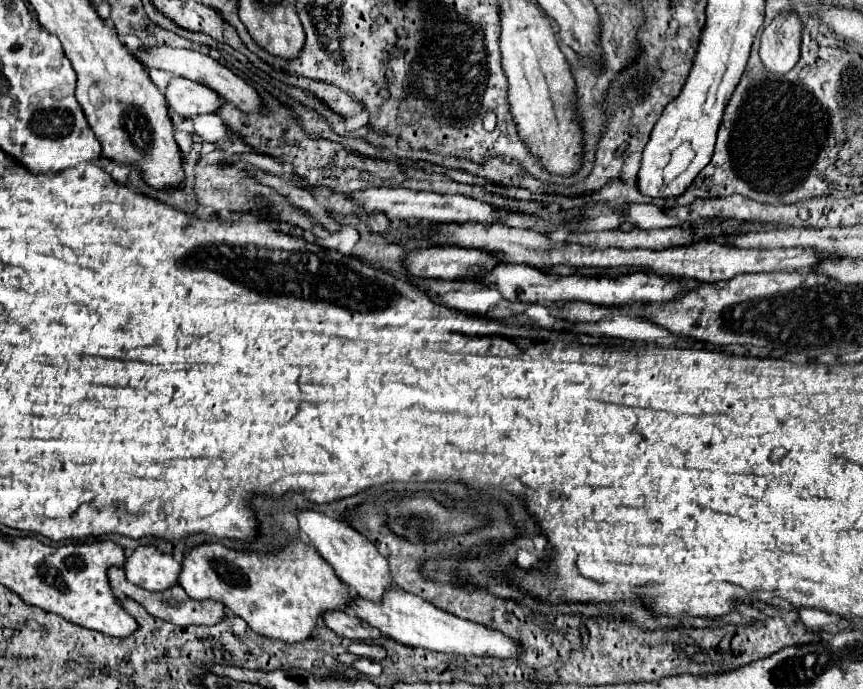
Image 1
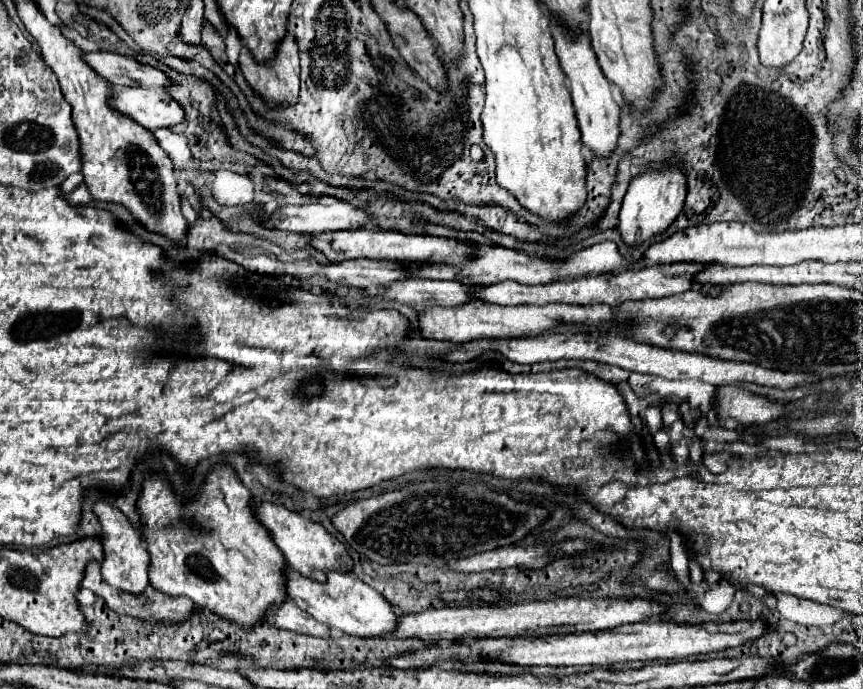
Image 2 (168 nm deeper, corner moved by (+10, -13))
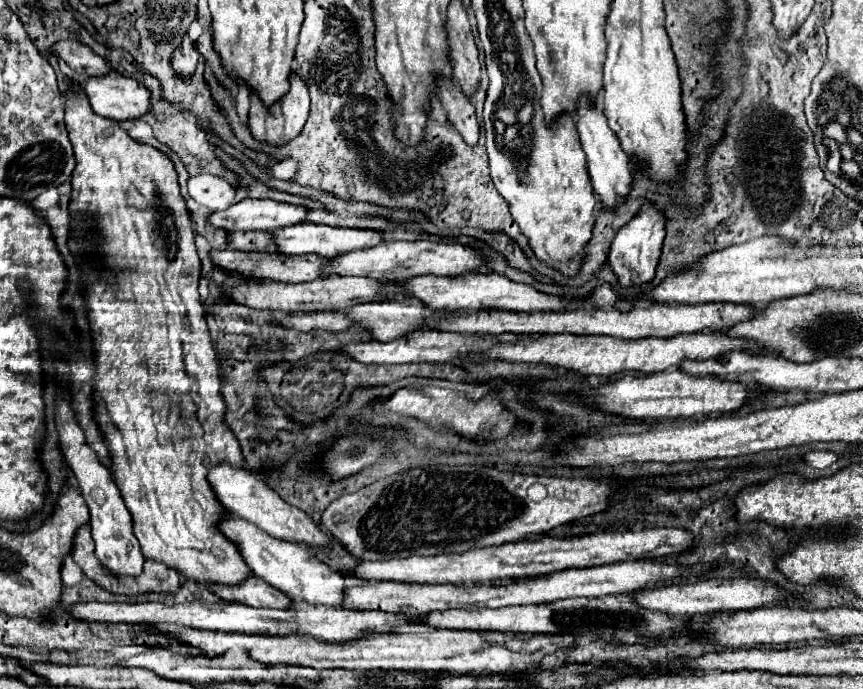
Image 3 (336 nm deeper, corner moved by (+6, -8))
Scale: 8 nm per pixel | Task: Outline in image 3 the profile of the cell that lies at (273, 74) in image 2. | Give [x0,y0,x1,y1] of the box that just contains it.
[249,76,309,146]

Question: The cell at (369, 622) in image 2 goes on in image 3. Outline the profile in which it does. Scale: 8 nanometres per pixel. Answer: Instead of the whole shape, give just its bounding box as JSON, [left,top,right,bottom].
[219,514,345,608]

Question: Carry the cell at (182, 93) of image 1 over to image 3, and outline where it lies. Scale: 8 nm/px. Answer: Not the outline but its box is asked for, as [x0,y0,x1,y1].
[79,76,149,120]

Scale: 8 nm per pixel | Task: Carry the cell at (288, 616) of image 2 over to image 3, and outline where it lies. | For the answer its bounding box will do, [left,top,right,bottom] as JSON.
[205,576,291,610]

